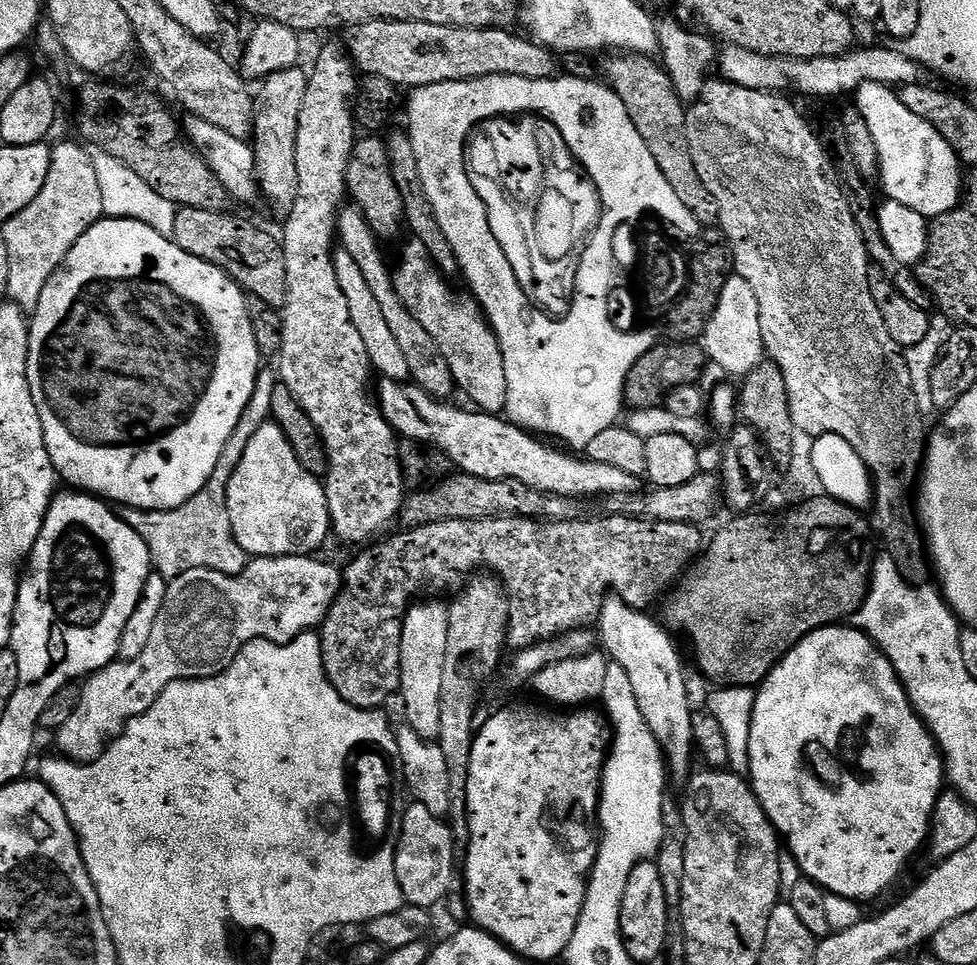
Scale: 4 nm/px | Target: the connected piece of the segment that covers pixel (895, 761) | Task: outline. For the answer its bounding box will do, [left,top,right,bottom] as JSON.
[748,626,946,900]

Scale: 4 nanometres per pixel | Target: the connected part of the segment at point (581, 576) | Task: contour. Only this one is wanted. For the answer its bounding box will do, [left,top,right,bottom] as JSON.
[318,514,701,709]

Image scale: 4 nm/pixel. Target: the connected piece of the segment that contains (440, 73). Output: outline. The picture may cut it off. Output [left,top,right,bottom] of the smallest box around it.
[346,20,558,90]

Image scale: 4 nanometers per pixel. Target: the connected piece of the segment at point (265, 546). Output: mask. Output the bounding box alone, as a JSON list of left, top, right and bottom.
[228,422,330,558]

